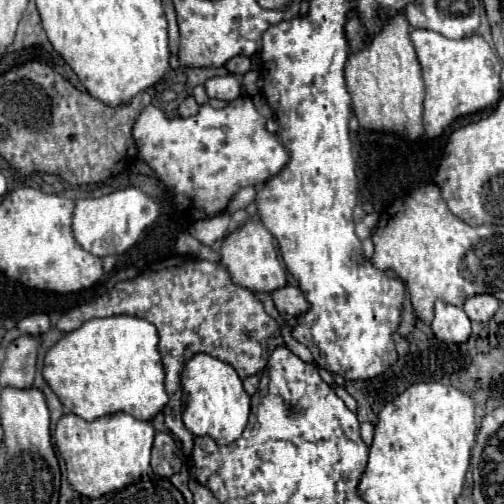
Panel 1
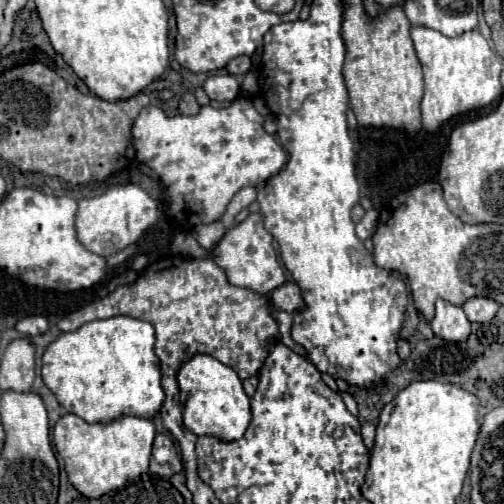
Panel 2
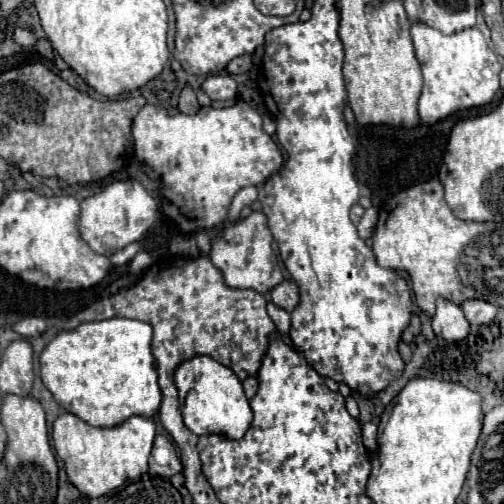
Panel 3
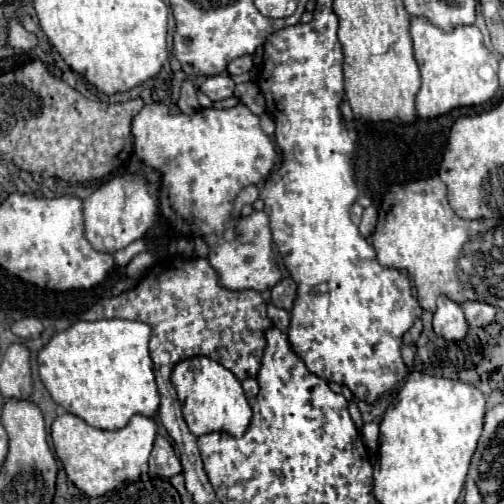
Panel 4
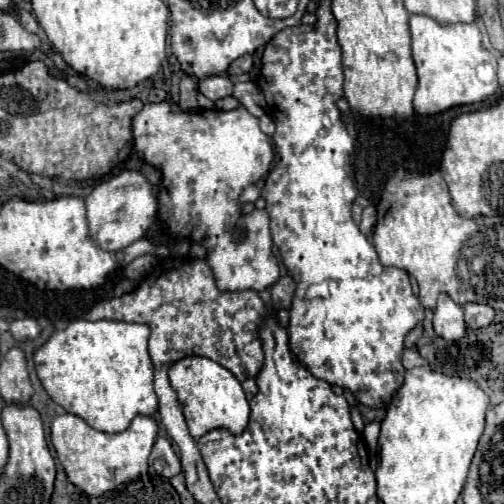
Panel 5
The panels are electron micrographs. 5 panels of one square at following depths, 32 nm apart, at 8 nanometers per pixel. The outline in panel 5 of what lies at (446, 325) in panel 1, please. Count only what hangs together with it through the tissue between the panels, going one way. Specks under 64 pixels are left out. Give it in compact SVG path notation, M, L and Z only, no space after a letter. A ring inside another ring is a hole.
M438 296L438 308L434 310L434 332L444 340L460 340L466 334L464 310L450 296Z

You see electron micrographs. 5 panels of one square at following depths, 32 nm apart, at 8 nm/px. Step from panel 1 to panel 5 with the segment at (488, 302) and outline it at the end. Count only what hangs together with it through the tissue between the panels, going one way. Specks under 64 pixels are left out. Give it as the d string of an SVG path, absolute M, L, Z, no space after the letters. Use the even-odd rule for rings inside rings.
M468 302L468 304L464 304L464 314L466 314L468 328L484 328L494 320L494 308L490 308L486 304Z

